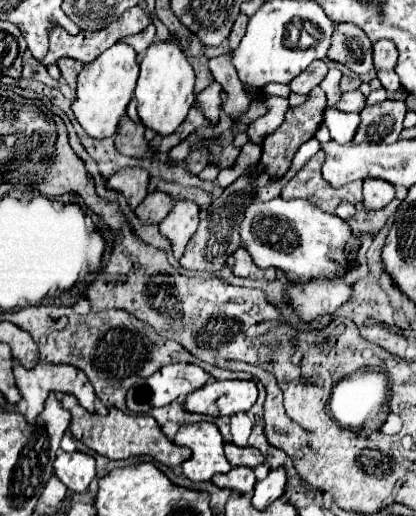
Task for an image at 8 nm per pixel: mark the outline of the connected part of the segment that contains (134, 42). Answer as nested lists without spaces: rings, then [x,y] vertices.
[[[150,24],[146,30],[142,30],[140,34],[134,34],[134,36],[128,36],[128,38],[124,38],[122,42],[126,42],[126,44],[130,44],[134,50],[136,50],[136,54],[140,54],[140,52],[144,52],[150,44],[152,44],[152,40],[154,40],[154,34],[156,34],[156,28],[154,28],[154,24]]]

